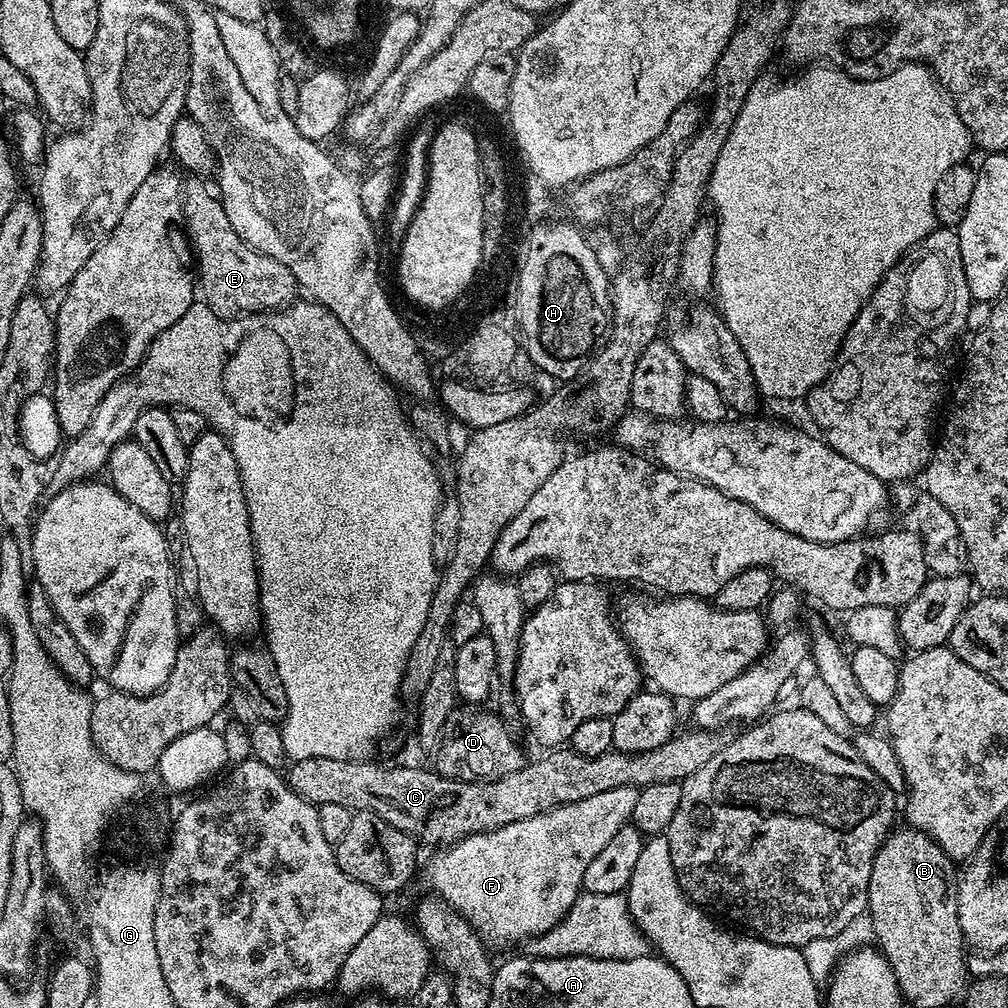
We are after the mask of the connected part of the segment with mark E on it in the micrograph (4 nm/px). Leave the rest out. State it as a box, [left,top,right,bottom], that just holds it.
[182,193,300,319]

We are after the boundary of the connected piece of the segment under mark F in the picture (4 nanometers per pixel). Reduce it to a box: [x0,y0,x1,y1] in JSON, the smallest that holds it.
[424,787,637,945]

